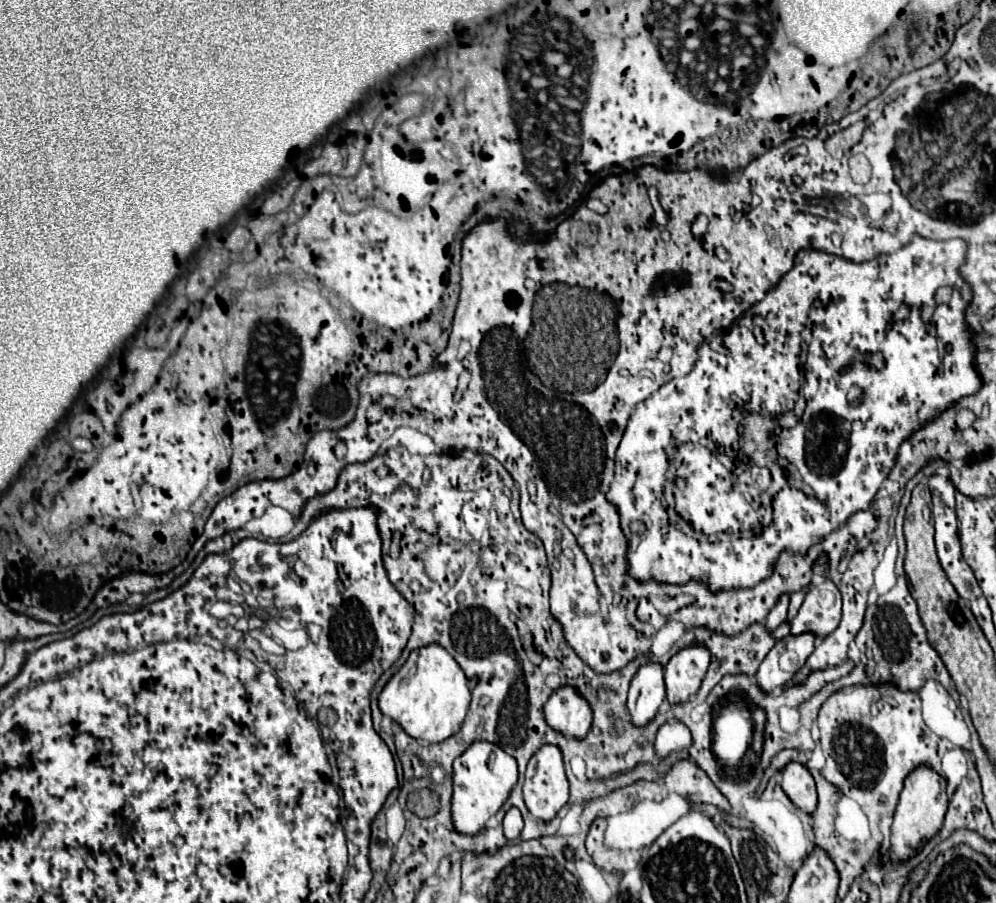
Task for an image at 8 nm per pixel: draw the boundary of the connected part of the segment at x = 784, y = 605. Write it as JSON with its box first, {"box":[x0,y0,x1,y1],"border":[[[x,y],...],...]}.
{"box":[766,594,790,630],"border":[[[782,594],[778,598],[778,602],[774,604],[774,608],[770,610],[770,614],[766,616],[766,622],[768,622],[768,630],[774,630],[780,622],[786,620],[786,612],[788,612],[788,604],[790,604],[790,594]]]}

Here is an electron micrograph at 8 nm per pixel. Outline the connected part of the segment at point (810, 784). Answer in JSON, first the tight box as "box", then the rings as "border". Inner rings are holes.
{"box":[782,762,816,812],"border":[[[788,762],[782,770],[782,790],[804,812],[816,810],[816,782],[800,762]]]}

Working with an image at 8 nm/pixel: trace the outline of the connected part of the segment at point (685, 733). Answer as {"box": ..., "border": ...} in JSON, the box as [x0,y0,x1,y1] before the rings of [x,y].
{"box":[654,720,692,758],"border":[[[670,720],[658,728],[654,750],[656,750],[658,758],[664,758],[670,752],[678,752],[682,748],[688,748],[690,742],[692,742],[692,738],[690,738],[688,726],[682,724],[680,720]]]}

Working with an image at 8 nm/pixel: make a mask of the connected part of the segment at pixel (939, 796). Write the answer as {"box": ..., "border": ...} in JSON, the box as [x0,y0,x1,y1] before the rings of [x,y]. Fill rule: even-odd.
{"box":[892,766,948,860],"border":[[[918,766],[914,768],[908,778],[904,780],[904,790],[900,792],[900,802],[894,812],[894,826],[892,826],[892,858],[904,860],[918,852],[918,848],[932,838],[946,816],[948,810],[948,794],[946,794],[948,782],[934,772],[930,766]]]}

